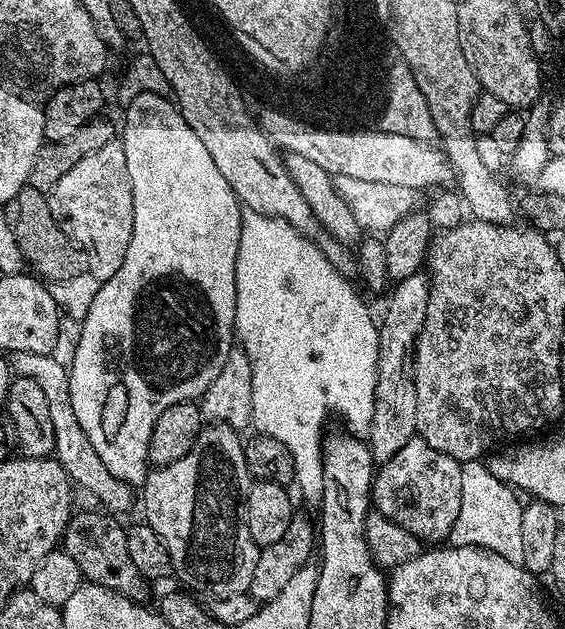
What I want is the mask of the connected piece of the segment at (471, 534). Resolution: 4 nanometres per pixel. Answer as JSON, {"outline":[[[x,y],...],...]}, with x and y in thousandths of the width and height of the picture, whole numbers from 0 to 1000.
{"outline":[[[819,733],[816,747],[816,806],[809,828],[798,838],[795,863],[802,870],[857,871],[897,892],[924,898],[926,800],[917,795],[919,787],[894,766],[878,760],[855,733]]]}

